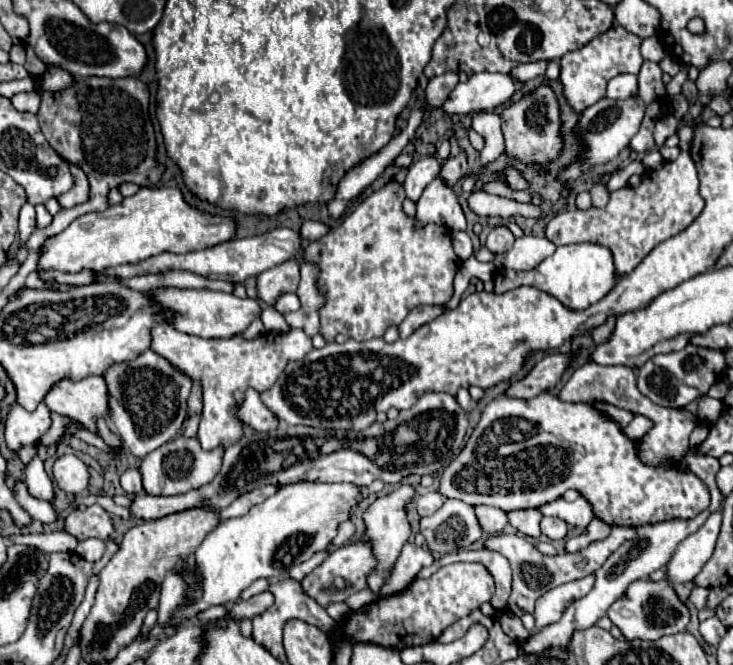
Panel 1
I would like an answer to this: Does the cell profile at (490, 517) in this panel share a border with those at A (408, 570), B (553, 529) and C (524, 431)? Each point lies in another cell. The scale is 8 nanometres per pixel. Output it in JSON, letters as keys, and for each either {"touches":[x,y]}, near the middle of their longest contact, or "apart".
{"A":"apart","B":"apart","C":{"touches":[493,506]}}

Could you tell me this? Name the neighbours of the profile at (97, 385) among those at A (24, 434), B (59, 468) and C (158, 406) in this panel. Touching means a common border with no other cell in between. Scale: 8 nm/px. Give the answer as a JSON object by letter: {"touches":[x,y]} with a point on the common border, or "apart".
{"A":{"touches":[47,406]},"B":"apart","C":{"touches":[108,396]}}

